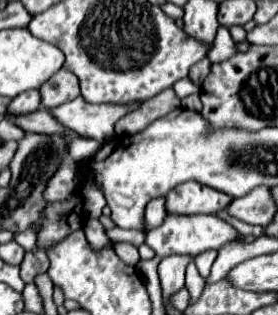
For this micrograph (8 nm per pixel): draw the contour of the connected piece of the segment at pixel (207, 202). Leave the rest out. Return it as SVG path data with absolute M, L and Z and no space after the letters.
M181 183L165 197L165 209L173 215L197 215L217 213L229 205L229 197L221 191L203 187L201 183Z

